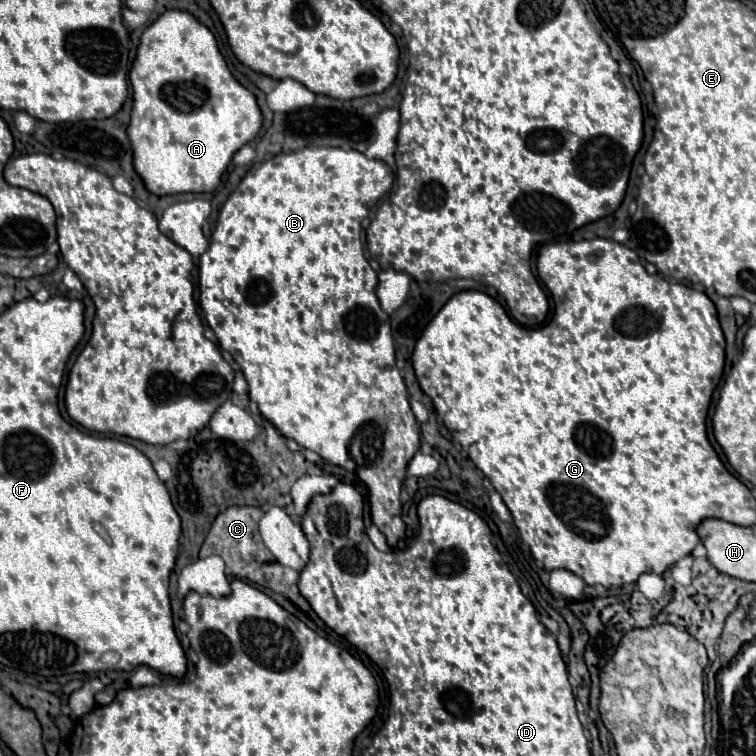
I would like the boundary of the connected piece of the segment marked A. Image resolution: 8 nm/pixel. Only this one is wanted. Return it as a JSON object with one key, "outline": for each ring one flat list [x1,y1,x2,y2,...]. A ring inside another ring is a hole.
{"outline":[[167,10,143,32,129,80,133,86,133,112,127,134,133,144,135,170,153,194,213,192,229,168,233,154,251,142,263,126,255,94,233,78,211,30,189,12]]}

